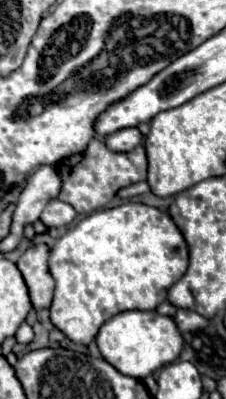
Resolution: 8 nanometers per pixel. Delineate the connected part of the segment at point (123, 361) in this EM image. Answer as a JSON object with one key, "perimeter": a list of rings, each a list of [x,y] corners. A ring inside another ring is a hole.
{"perimeter":[[[132,310],[132,312],[120,312],[108,322],[104,322],[96,336],[96,344],[102,356],[112,366],[116,366],[122,374],[142,380],[150,376],[154,370],[166,364],[172,364],[184,348],[184,338],[174,318],[162,316],[156,310],[150,310],[150,312]]]}

